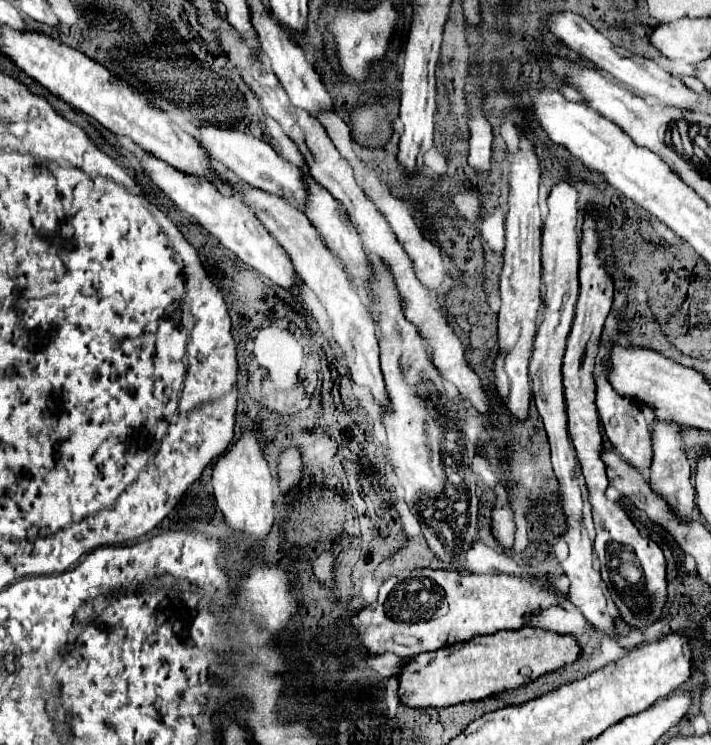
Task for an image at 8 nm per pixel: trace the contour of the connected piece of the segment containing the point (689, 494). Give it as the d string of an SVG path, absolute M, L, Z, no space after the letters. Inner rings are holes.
M654 417L652 421L652 473L650 483L656 493L660 493L676 511L676 515L682 521L692 519L692 507L694 507L694 485L692 485L692 469L686 459L686 447L682 441L682 425L674 421L660 421Z

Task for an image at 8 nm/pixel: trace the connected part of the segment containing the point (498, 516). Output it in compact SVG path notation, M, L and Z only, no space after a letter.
M496 505L492 511L492 529L494 529L494 537L500 541L502 547L510 549L514 545L514 533L516 533L516 525L514 525L514 515L512 509L500 507Z

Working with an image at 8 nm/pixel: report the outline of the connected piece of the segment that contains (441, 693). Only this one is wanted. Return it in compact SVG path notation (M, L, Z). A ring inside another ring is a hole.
M522 627L518 631L498 631L494 635L480 635L464 643L454 643L450 647L430 651L430 653L420 653L412 657L412 661L402 669L400 673L400 701L408 707L446 707L446 705L456 705L456 703L466 703L466 701L480 701L492 695L498 695L508 689L516 689L520 685L526 685L540 675L552 673L562 669L564 665L574 663L582 653L582 647L572 635L560 635L550 629L542 627Z

